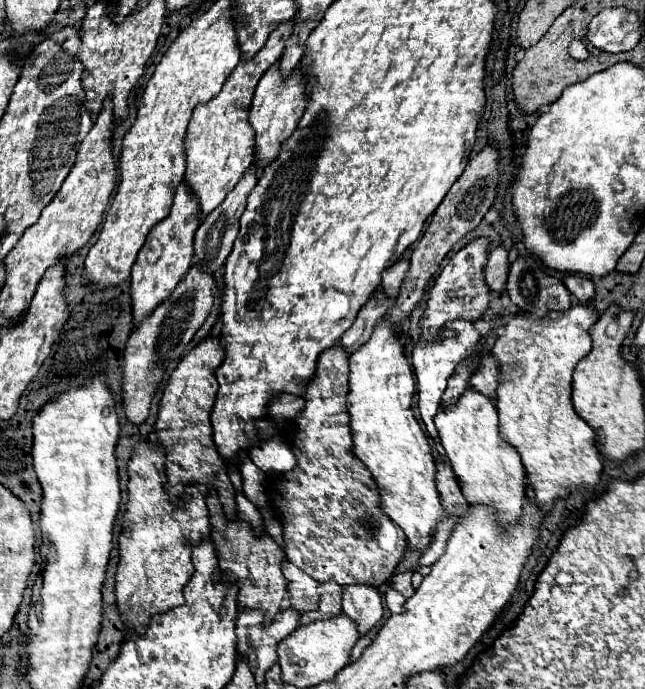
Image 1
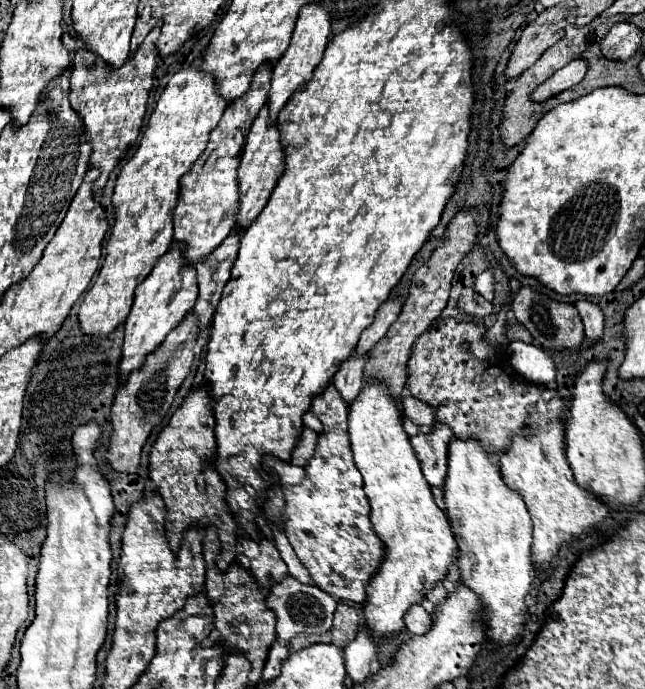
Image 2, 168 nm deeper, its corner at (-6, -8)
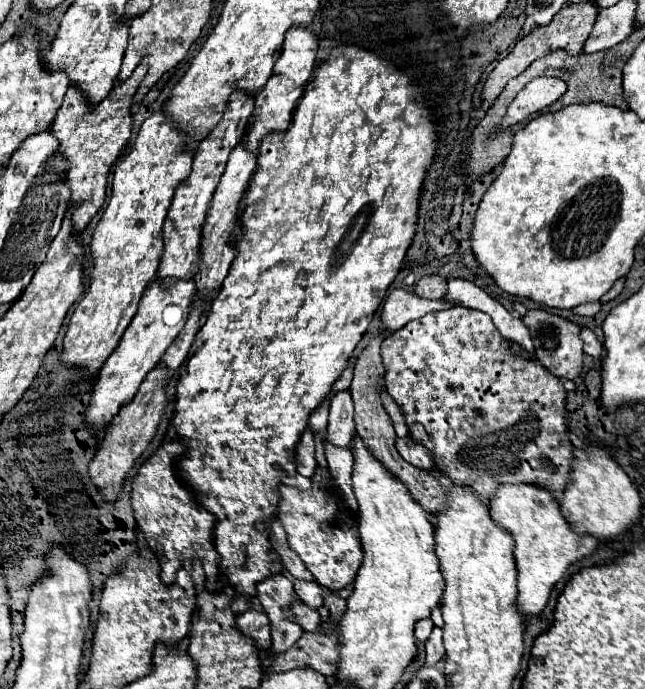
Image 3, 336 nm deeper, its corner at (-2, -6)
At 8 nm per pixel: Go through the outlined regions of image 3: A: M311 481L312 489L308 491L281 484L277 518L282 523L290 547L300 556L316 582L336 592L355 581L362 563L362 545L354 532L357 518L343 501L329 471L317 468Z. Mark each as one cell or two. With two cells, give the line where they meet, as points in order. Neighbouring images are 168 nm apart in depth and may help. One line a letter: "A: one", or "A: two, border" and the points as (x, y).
A: one

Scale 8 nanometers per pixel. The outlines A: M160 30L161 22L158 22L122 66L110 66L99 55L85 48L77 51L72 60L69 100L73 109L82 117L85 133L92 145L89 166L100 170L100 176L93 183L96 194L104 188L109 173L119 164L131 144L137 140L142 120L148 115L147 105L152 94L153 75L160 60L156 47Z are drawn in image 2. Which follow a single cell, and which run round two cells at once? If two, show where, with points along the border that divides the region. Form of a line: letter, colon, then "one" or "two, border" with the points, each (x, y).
A: one

